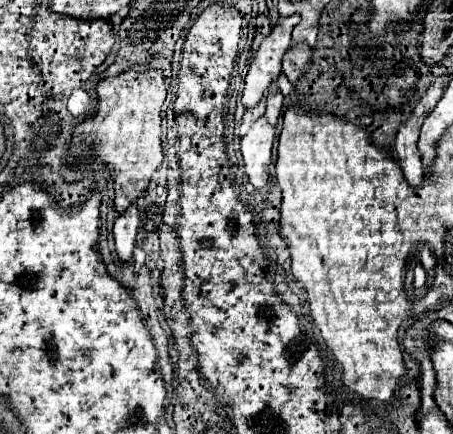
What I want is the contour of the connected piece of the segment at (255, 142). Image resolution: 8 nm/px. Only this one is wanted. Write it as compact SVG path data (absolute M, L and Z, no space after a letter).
M261 117L249 129L249 135L241 139L241 153L253 187L263 187L269 179L273 139L275 139L275 127L271 127L265 117Z

